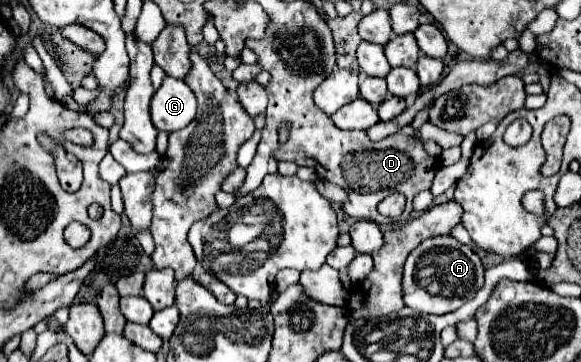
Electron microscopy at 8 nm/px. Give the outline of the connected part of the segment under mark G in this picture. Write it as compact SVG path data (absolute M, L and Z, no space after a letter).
M167 76L151 100L151 120L157 130L175 132L195 120L197 102L191 88Z

